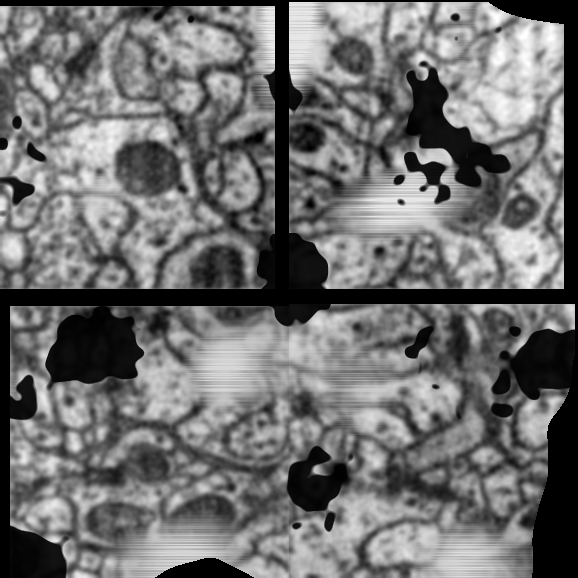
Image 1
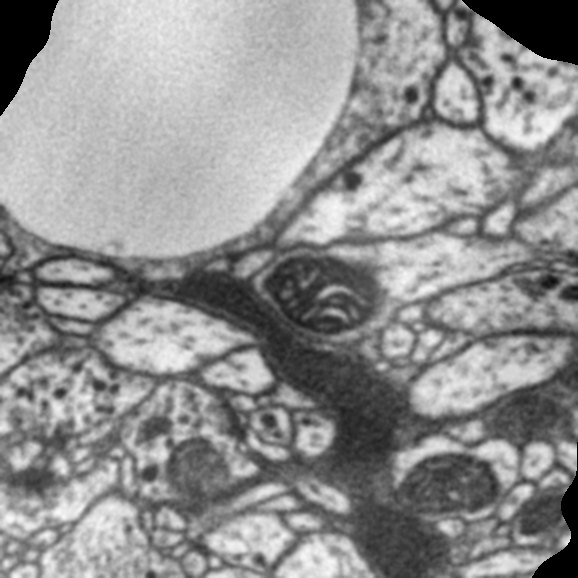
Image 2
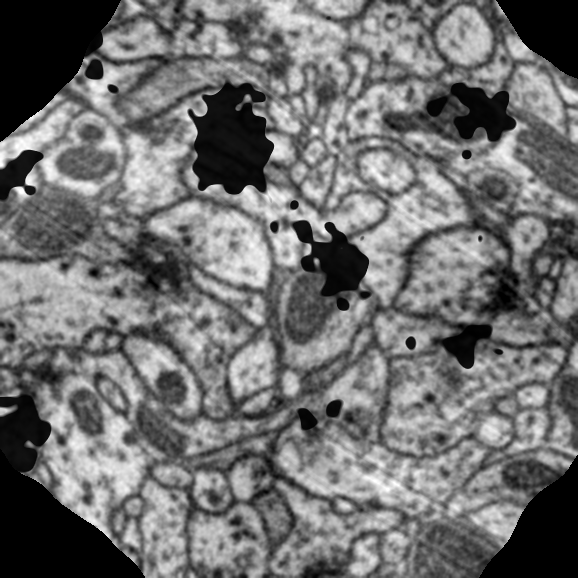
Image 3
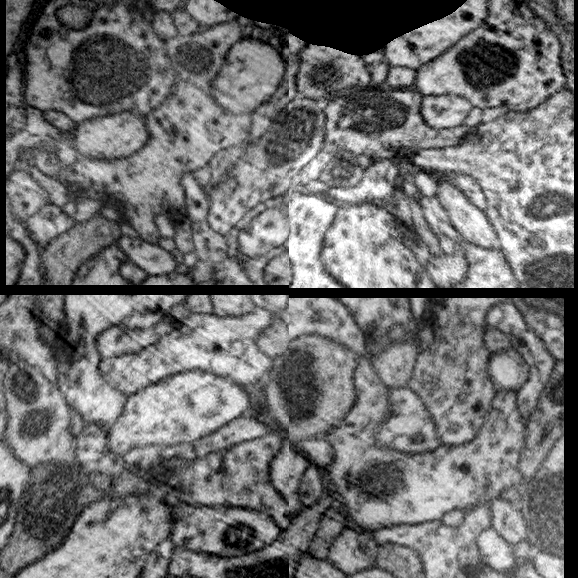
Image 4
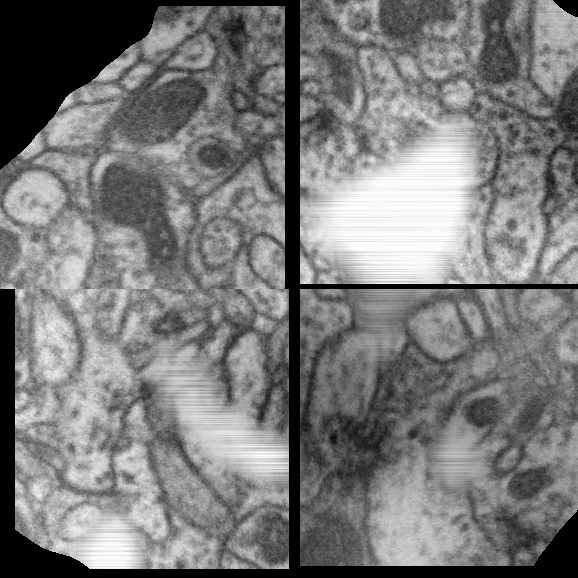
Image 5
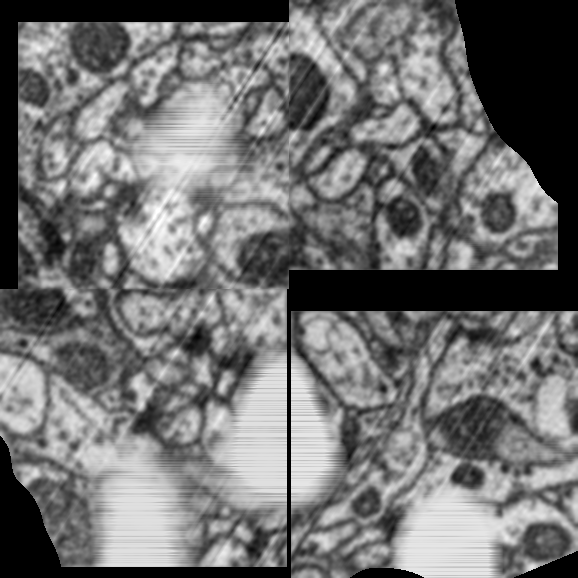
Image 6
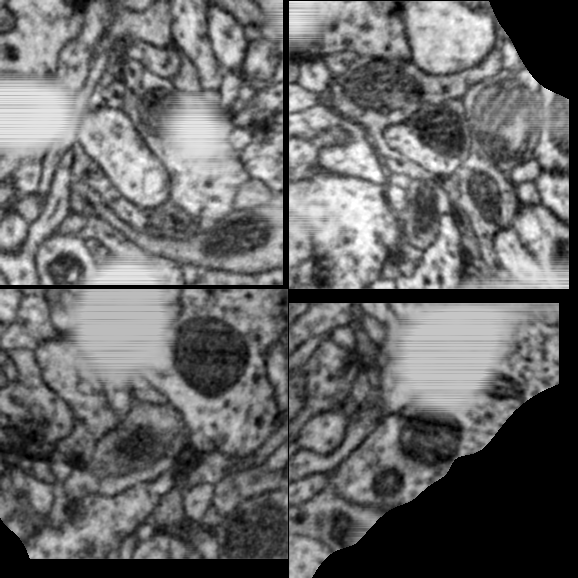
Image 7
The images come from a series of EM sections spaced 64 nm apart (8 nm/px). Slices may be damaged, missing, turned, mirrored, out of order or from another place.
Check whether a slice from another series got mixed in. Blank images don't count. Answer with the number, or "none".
2

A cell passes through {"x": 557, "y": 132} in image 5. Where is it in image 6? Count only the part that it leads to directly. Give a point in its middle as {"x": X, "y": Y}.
{"x": 300, "y": 90}

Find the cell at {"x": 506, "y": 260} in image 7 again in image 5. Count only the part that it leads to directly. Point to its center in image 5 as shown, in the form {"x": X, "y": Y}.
{"x": 197, "y": 55}

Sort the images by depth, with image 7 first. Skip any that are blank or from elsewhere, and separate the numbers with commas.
7, 6, 1, 4, 3, 5

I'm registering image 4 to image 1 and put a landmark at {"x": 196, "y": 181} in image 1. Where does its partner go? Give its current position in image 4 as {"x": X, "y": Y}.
{"x": 327, "y": 476}

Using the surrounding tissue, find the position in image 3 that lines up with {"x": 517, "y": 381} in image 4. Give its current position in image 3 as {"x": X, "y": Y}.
{"x": 492, "y": 442}

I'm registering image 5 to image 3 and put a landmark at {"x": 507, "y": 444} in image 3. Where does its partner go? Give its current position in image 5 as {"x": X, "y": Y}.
{"x": 469, "y": 82}

